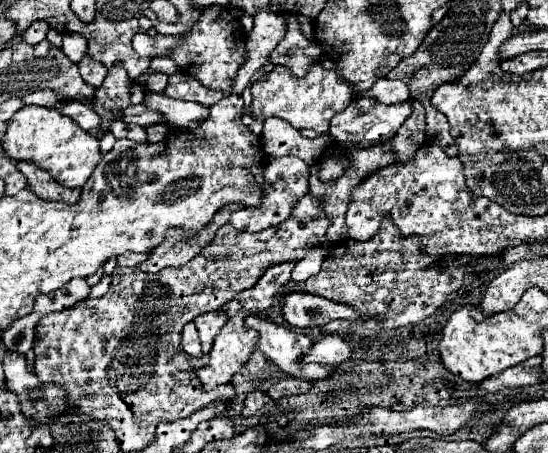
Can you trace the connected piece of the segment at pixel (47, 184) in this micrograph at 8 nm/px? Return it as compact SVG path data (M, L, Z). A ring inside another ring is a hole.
M16 161L16 167L24 173L28 179L28 185L32 185L32 191L48 201L64 201L64 203L76 203L80 197L80 189L68 189L56 179L46 169L40 169L32 161Z

